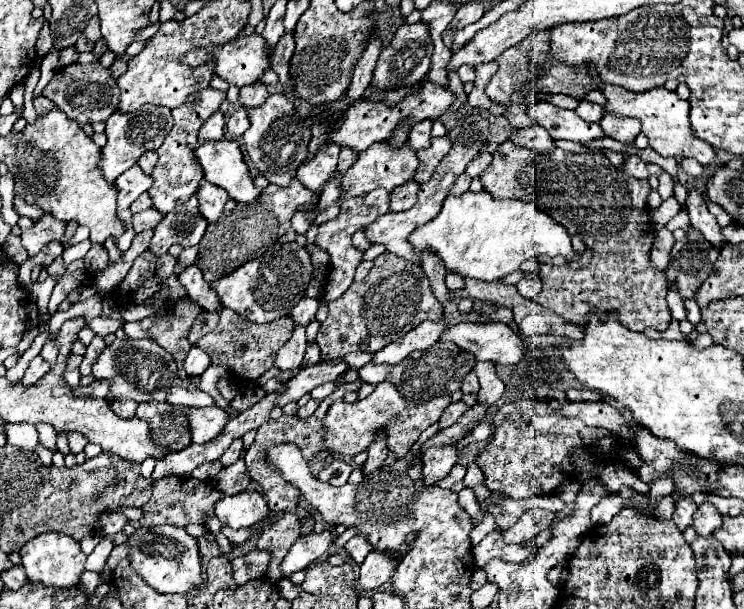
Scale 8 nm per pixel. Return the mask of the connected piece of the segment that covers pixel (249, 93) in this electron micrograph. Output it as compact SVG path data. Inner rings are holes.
M255 82L255 84L247 84L241 88L241 94L239 94L239 102L245 106L245 108L251 108L251 106L259 106L267 100L269 92L267 88L261 84L261 82Z

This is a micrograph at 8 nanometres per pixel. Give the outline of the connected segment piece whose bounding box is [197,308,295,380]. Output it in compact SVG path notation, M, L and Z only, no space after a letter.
M223 308L219 324L207 336L203 336L197 346L211 356L213 364L227 366L235 376L239 376L239 380L255 380L273 366L275 352L289 340L293 330L295 324L289 316L273 320L269 324L253 324L249 320L243 320L235 310Z

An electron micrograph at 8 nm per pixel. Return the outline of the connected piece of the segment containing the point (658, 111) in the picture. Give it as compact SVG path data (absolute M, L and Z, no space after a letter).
M601 84L599 90L607 98L605 110L609 112L619 112L623 116L633 116L643 122L643 134L649 138L649 146L659 154L659 156L673 156L673 158L695 158L703 166L709 166L715 162L717 154L715 150L691 132L689 124L689 102L681 100L675 92L667 88L653 88L647 92L631 92L621 86L613 84Z

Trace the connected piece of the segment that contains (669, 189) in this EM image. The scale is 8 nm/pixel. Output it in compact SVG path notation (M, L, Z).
M661 172L659 176L659 194L661 194L661 198L665 200L665 198L669 198L669 196L673 196L673 178L667 174L667 172Z

